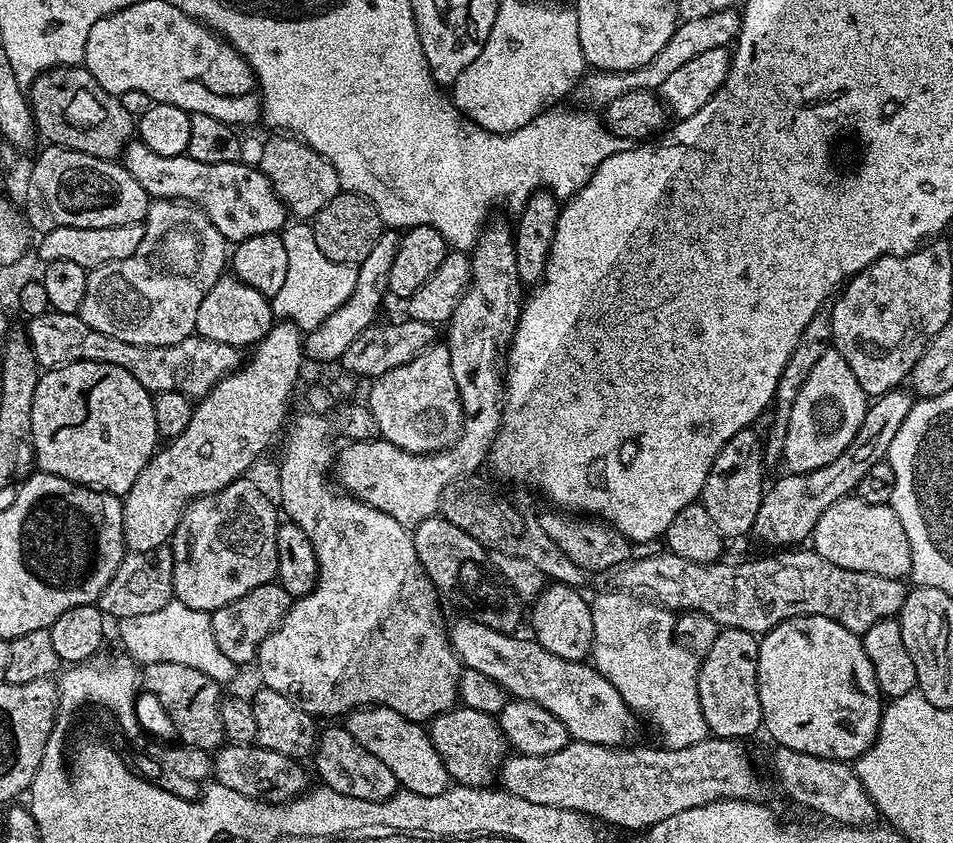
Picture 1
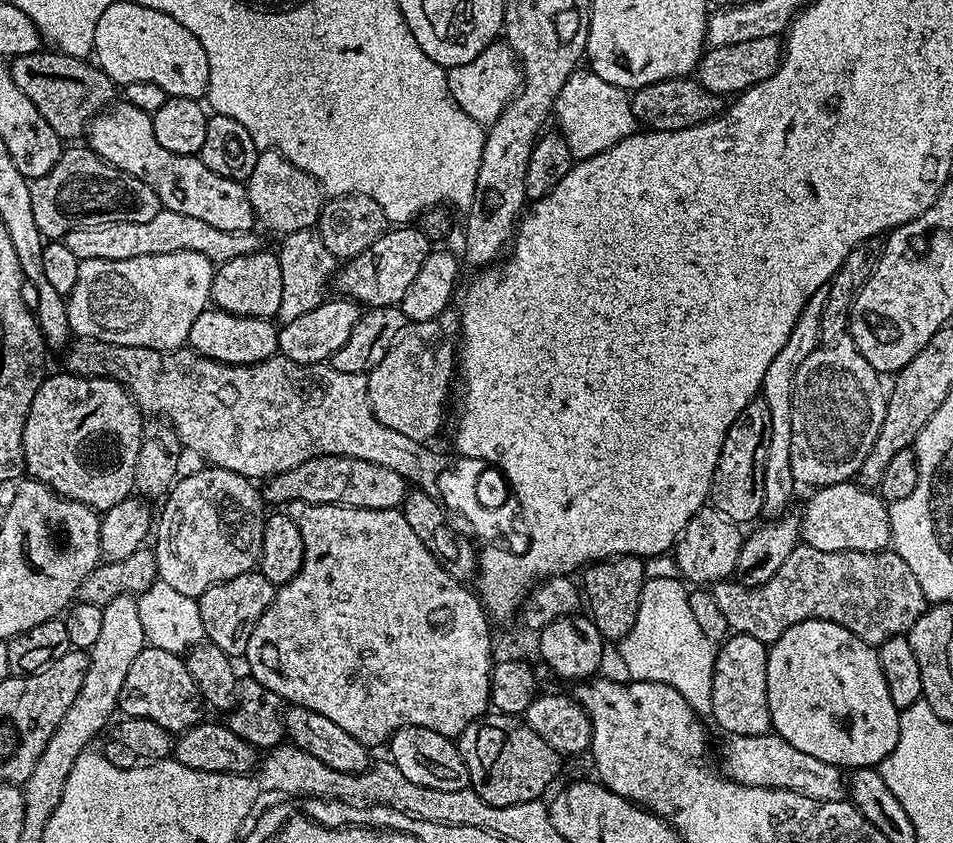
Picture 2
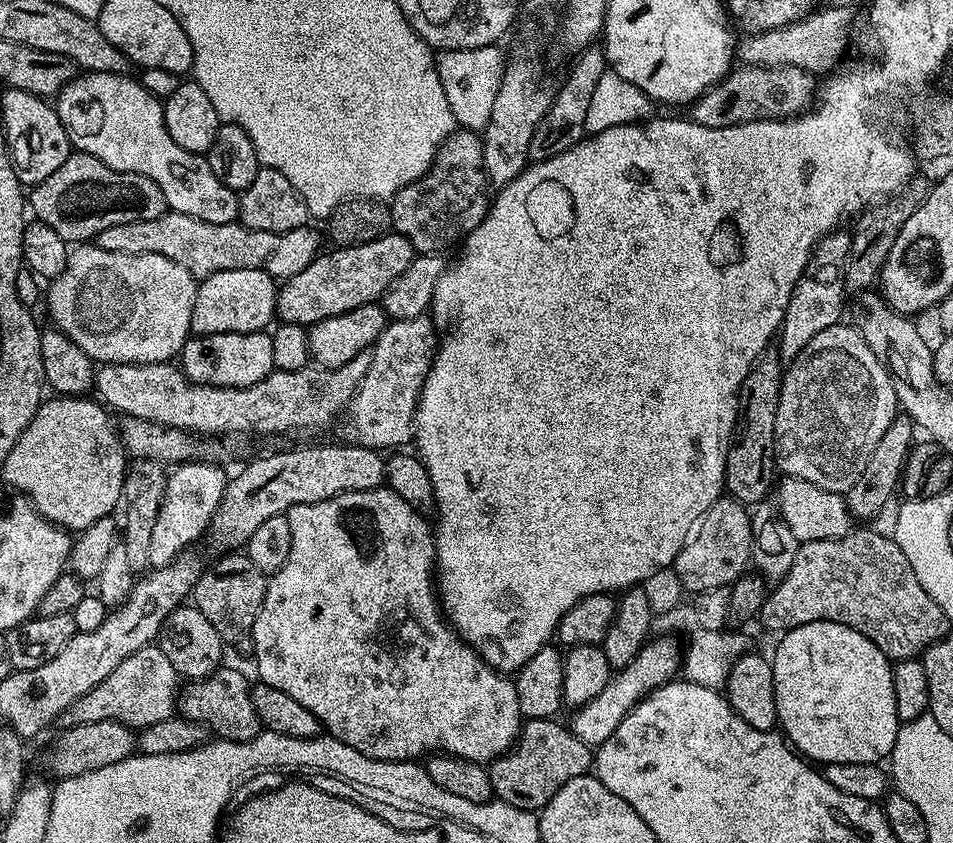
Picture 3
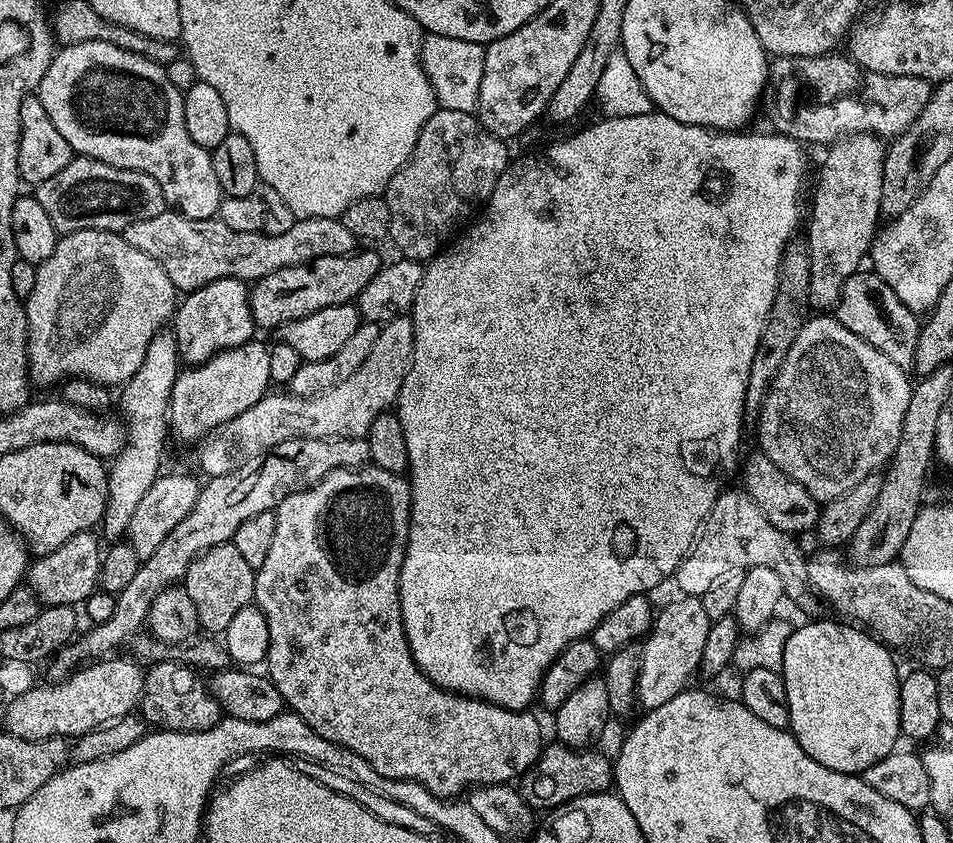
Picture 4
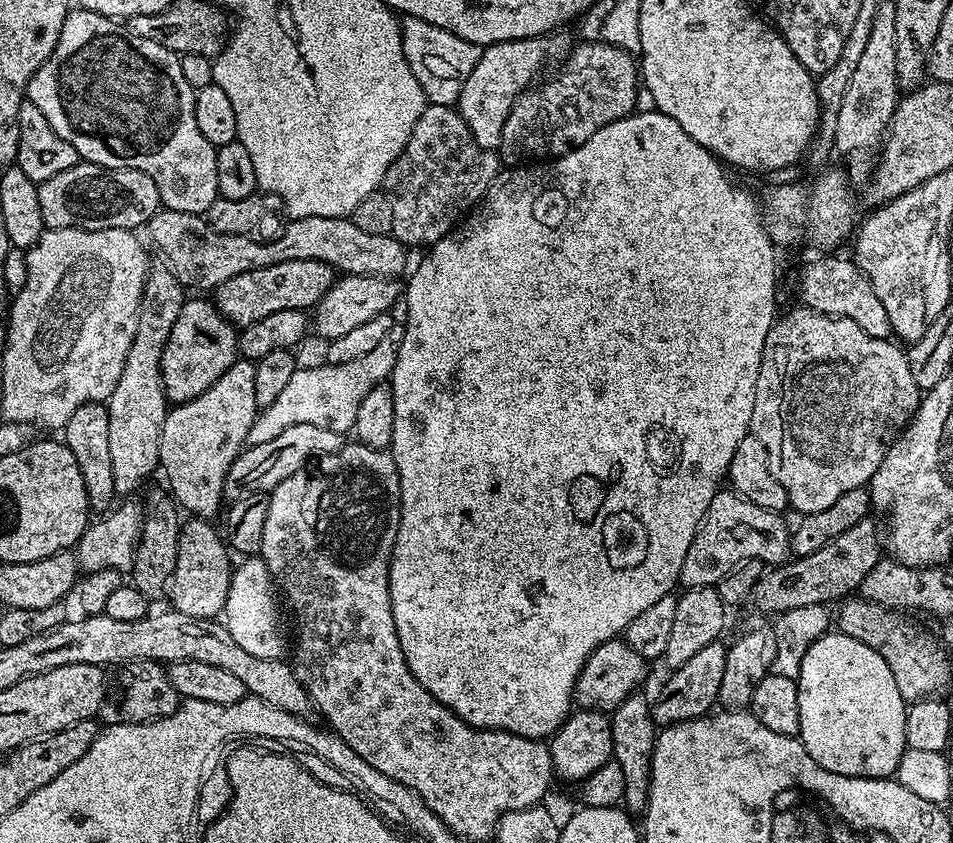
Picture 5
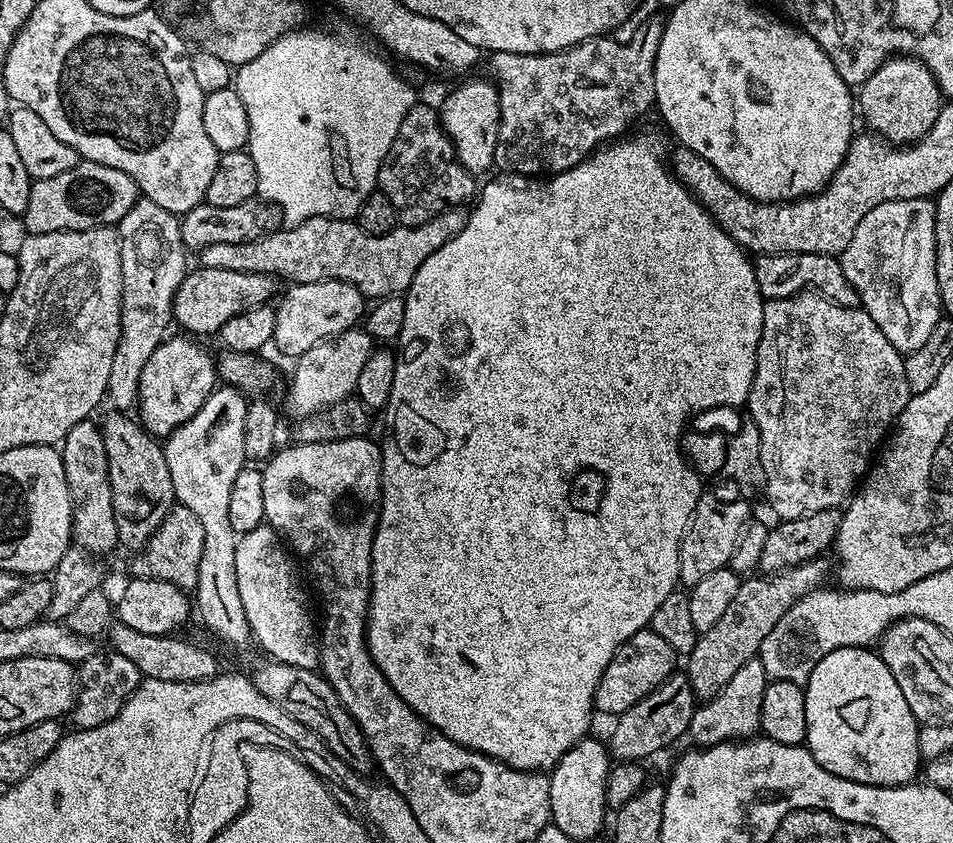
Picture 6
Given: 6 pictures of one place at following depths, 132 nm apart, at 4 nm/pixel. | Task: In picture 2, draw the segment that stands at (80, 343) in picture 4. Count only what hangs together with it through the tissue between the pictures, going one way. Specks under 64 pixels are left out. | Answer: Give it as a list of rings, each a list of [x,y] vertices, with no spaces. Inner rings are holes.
[[[190,250],[125,260],[82,260],[78,266],[78,282],[74,282],[74,290],[66,298],[71,331],[86,340],[114,342],[118,346],[146,346],[163,352],[183,348],[188,343],[194,318],[209,307],[213,271],[211,260]]]

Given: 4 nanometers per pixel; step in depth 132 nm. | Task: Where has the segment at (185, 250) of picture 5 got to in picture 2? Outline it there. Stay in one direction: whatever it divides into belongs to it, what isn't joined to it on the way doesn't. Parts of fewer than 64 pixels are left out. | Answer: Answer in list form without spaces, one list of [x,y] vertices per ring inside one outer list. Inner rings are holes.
[[[161,210],[150,218],[150,222],[102,222],[102,226],[78,226],[78,230],[70,230],[62,238],[62,243],[74,258],[89,260],[125,260],[126,258],[142,258],[154,254],[170,254],[190,250],[211,260],[219,266],[230,262],[230,258],[242,258],[246,254],[261,251],[262,244],[255,231],[231,232],[218,230],[202,218],[186,218],[186,214],[178,214]]]

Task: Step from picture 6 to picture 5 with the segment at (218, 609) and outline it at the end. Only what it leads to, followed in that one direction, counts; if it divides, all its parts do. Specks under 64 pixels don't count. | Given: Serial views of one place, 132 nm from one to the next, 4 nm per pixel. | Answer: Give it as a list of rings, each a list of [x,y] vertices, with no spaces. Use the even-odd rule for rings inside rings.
[[[238,358],[230,366],[230,370],[226,370],[226,374],[222,374],[222,378],[218,378],[218,382],[214,382],[214,386],[210,386],[210,390],[198,394],[198,398],[188,400],[185,404],[169,407],[168,417],[162,426],[160,468],[162,473],[164,472],[165,478],[168,479],[166,488],[172,499],[183,511],[185,508],[193,517],[216,518],[212,516],[218,515],[220,503],[225,503],[226,474],[248,444],[250,426],[256,421],[258,415],[254,398],[255,373],[256,366],[253,361]]]

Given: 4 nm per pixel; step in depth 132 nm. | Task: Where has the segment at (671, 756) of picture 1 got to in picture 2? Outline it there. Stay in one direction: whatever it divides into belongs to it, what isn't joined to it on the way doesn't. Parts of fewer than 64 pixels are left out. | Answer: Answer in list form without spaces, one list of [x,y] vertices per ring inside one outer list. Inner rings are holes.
[[[778,735],[734,736],[725,741],[722,772],[734,782],[763,788],[785,788],[822,802],[838,802],[848,796],[846,776],[841,768],[790,746],[790,742]]]

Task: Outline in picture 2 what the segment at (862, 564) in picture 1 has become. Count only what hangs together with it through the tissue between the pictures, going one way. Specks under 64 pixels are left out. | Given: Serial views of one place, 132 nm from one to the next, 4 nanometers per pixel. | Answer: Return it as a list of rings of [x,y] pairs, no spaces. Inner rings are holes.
[[[859,483],[831,484],[825,488],[815,489],[813,496],[804,504],[804,513],[799,513],[800,539],[814,550],[827,552],[882,552],[889,547],[892,531],[888,517],[888,504],[881,500],[875,491]]]

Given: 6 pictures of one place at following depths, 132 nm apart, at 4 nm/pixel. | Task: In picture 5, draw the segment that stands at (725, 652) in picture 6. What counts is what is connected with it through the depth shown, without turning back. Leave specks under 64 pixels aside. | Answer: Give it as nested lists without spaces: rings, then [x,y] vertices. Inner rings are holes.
[[[869,518],[850,526],[850,530],[838,534],[838,538],[826,542],[826,546],[822,546],[822,550],[814,550],[814,554],[796,556],[771,570],[765,571],[762,579],[754,586],[750,604],[753,604],[760,612],[779,614],[798,610],[798,606],[814,606],[815,604],[828,606],[831,605],[831,600],[840,602],[851,597],[859,589],[866,574],[870,574],[870,570],[874,570],[874,566],[882,559],[882,528],[881,525],[879,528],[874,520]]]

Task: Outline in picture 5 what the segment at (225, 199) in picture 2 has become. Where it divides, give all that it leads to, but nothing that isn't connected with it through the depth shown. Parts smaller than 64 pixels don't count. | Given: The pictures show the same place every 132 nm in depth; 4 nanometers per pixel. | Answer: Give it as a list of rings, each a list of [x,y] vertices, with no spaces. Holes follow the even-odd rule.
[[[73,7],[66,22],[62,22],[62,34],[54,54],[30,78],[26,100],[42,110],[46,122],[74,146],[81,161],[150,174],[154,186],[158,186],[161,205],[167,211],[204,214],[217,200],[217,145],[206,142],[202,130],[198,130],[194,119],[196,93],[182,75],[180,56],[166,50],[166,46],[158,46],[158,42],[150,42],[150,38],[130,34],[113,17]]]

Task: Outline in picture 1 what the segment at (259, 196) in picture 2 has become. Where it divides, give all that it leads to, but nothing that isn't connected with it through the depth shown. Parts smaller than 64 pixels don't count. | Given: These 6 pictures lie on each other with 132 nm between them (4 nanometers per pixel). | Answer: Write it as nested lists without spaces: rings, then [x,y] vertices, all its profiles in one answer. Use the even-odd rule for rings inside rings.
[[[272,134],[260,152],[258,167],[270,182],[274,194],[284,203],[285,209],[292,212],[297,221],[308,222],[326,206],[326,202],[334,202],[342,189],[338,182],[338,174],[330,162],[318,150],[292,134]]]

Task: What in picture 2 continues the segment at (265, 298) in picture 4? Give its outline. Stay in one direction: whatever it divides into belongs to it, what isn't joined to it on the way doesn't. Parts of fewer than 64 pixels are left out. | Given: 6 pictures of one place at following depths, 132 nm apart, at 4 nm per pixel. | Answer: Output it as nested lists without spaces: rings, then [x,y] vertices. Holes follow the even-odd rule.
[[[396,226],[384,232],[370,250],[358,254],[353,260],[343,261],[342,267],[335,273],[334,288],[341,297],[356,301],[361,306],[368,308],[395,308],[406,298],[406,290],[414,282],[418,270],[422,270],[422,262],[426,262],[430,251],[430,238],[424,233],[424,229],[419,226]]]

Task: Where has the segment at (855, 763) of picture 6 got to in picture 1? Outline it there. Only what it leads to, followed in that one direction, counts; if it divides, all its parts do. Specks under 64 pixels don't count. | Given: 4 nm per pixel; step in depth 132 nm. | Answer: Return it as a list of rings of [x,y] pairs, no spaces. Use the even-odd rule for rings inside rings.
[[[799,616],[783,620],[778,626],[774,626],[769,632],[759,637],[760,649],[758,650],[758,698],[762,702],[762,728],[766,733],[776,739],[775,743],[782,748],[798,750],[802,754],[814,754],[818,758],[830,758],[831,760],[842,760],[855,762],[858,757],[864,755],[880,729],[880,714],[882,711],[882,697],[880,687],[874,678],[874,666],[870,666],[870,658],[866,658],[863,639],[857,633],[846,630],[846,626],[839,624],[837,620],[822,618],[821,616]]]

